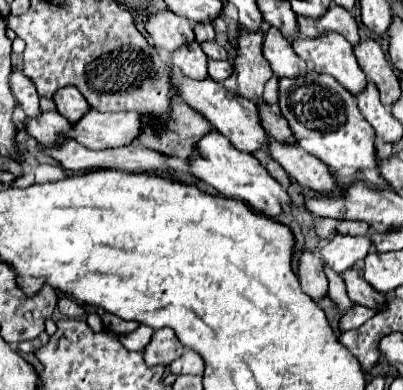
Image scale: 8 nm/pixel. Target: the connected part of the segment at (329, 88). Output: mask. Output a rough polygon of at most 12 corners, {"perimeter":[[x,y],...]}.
{"perimeter":[[329,74],[279,78],[297,144],[377,168],[373,126]]}

